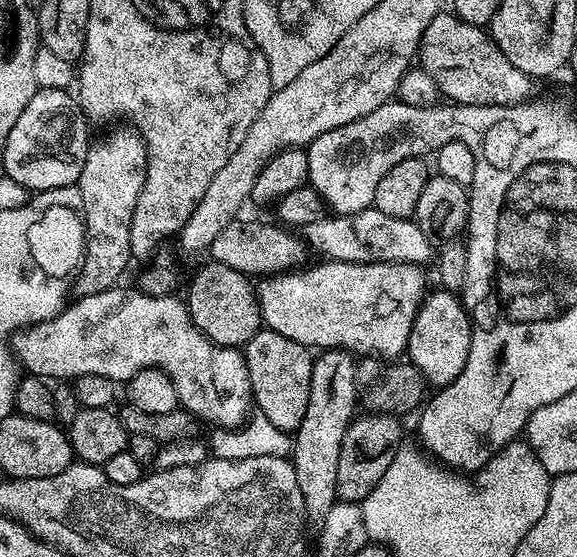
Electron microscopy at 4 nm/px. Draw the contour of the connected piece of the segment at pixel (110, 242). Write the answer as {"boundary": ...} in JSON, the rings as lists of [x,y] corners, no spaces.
{"boundary":[[[133,129],[116,131],[102,144],[91,146],[76,186],[82,198],[82,224],[86,227],[86,249],[82,265],[72,283],[75,296],[108,291],[132,263],[130,230],[132,213],[142,192],[146,176],[146,142]]]}

